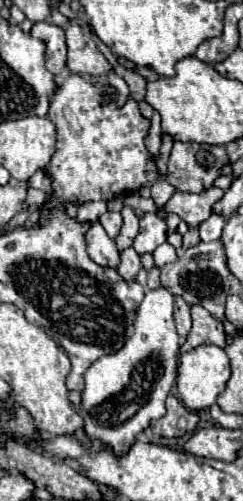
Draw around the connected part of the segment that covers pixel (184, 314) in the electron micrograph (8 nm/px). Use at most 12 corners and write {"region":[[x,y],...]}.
{"region":[[175,299],[175,323],[181,339],[191,329],[189,305]]}

